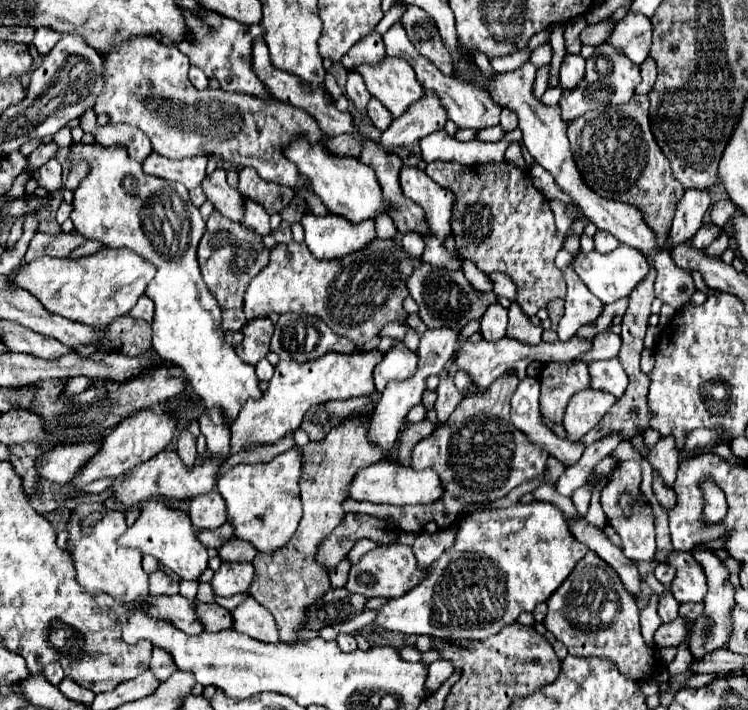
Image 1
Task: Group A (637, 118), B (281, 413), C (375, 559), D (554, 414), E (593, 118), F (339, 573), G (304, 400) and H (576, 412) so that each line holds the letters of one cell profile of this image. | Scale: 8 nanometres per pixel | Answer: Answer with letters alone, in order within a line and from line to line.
A E
B G
C
D
F
H

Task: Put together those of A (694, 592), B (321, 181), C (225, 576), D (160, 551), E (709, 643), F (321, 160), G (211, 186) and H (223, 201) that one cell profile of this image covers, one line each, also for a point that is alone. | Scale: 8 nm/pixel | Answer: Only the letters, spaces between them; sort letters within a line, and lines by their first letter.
A
B F
C
D
E
G H

